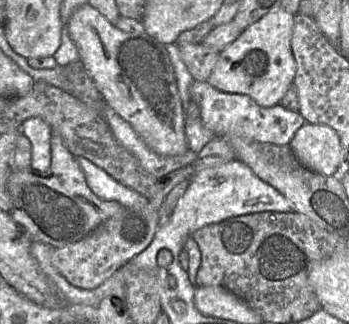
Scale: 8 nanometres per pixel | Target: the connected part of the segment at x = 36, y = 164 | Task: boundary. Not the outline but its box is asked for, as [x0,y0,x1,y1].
[20,117,51,174]

